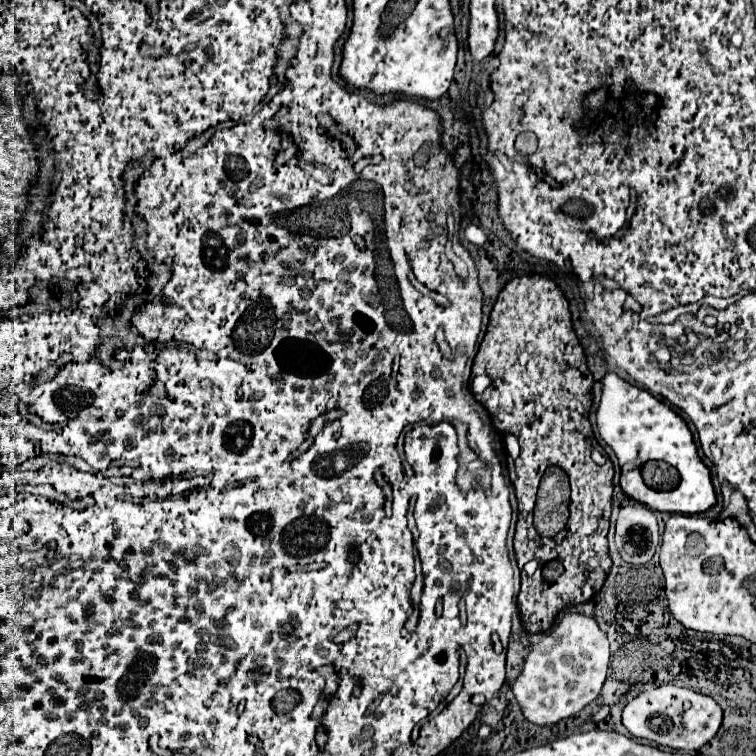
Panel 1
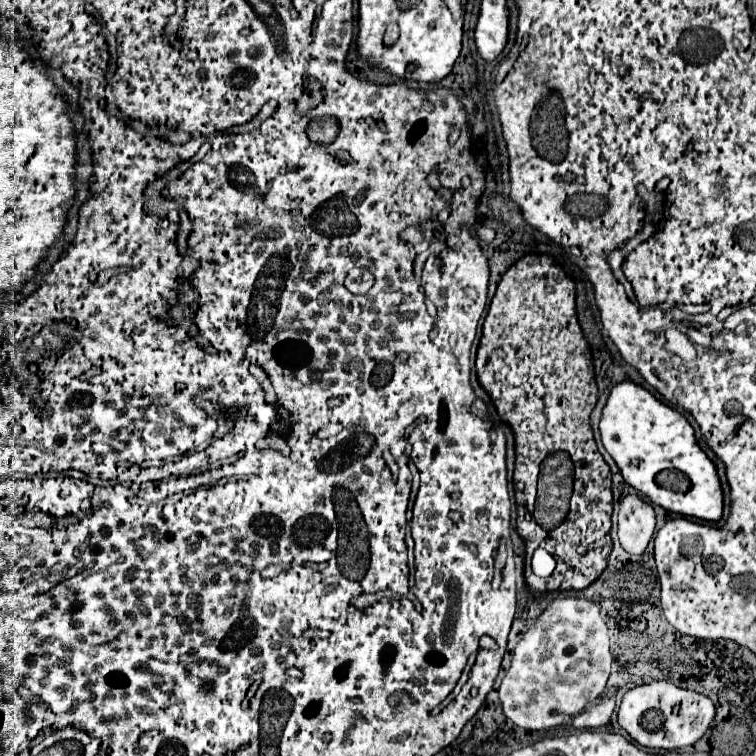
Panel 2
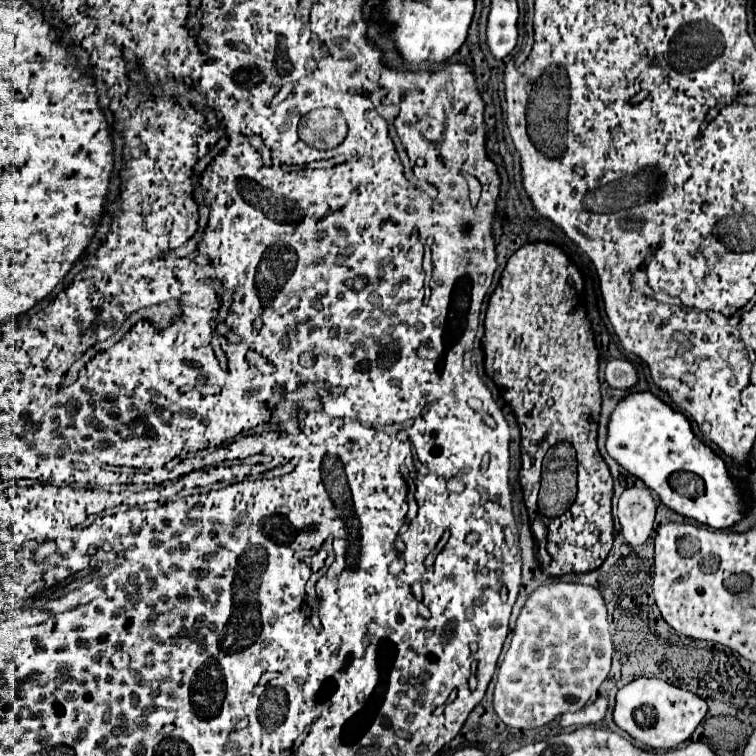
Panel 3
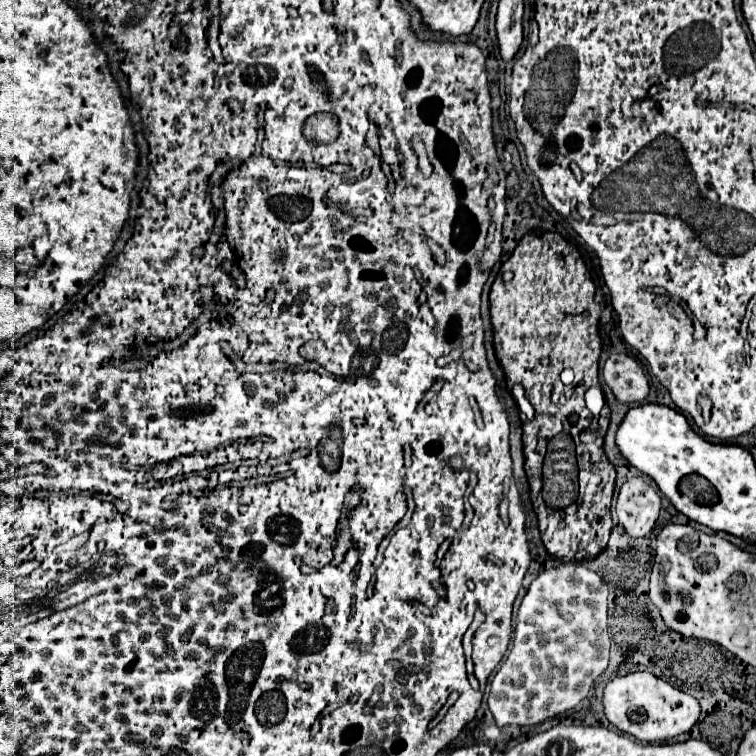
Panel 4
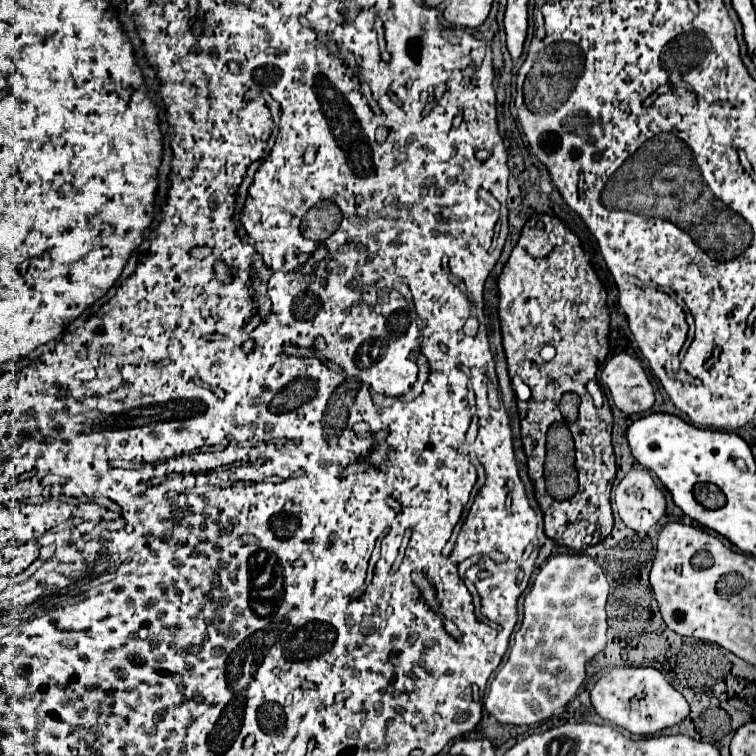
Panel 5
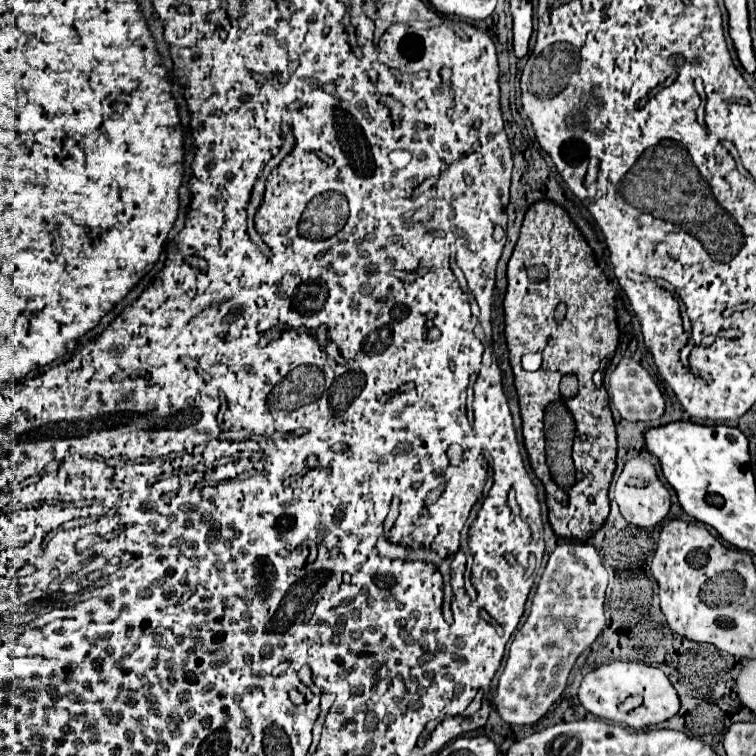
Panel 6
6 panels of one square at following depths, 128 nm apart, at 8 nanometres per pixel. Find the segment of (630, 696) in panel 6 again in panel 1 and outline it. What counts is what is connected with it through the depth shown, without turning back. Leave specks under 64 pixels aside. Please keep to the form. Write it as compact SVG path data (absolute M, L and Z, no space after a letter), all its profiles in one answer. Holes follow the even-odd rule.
M666 684L630 700L622 712L622 724L634 738L646 738L672 750L698 752L720 730L722 708L710 696L704 696L690 688Z

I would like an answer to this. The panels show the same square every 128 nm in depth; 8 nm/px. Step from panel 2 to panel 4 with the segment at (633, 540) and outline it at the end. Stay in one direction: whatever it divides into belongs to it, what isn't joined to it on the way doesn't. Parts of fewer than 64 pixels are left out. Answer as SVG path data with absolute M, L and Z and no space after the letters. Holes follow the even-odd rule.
M642 478L628 480L620 488L616 514L620 524L632 538L648 536L660 514L660 496L656 488Z

